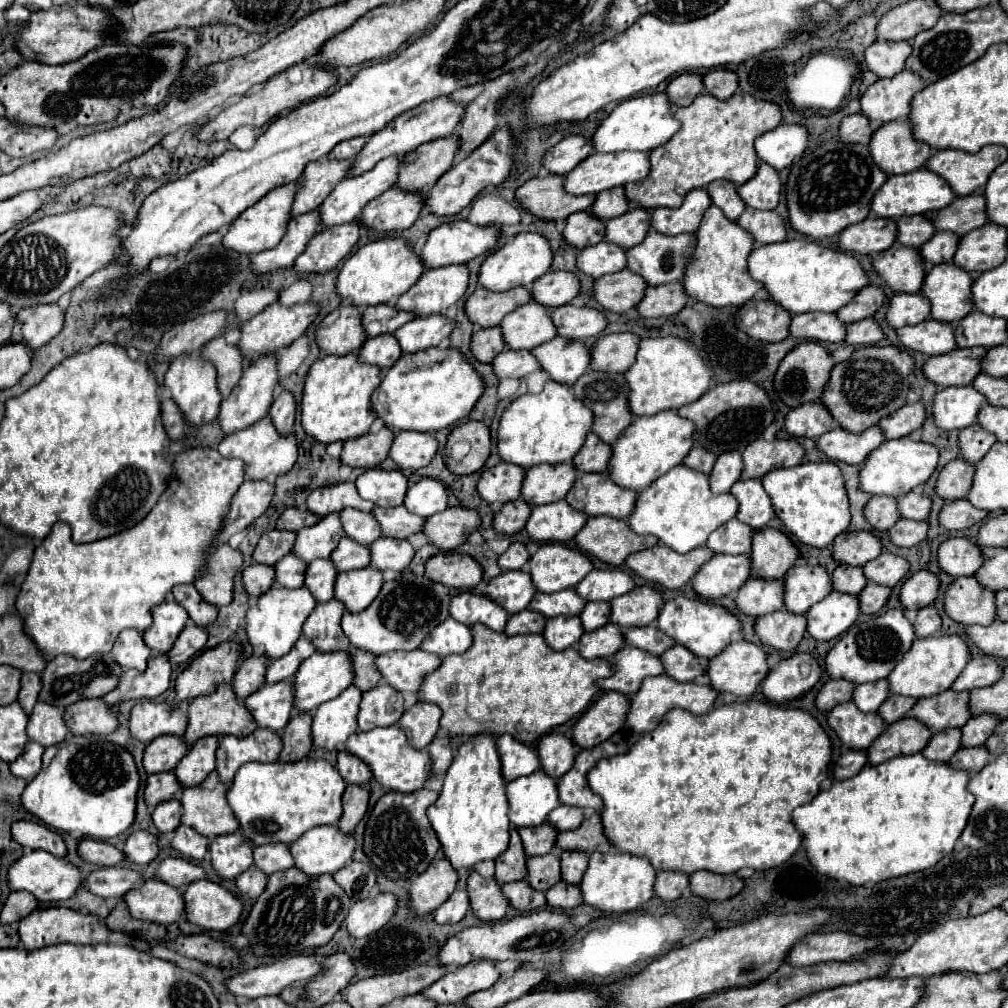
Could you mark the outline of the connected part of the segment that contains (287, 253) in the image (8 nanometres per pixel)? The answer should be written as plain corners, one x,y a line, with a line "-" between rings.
319,210
295,216
281,244
251,256
251,268
255,272
271,272
277,268
293,266
295,258
305,250
305,244
315,236
315,232
319,232
319,226
321,226

